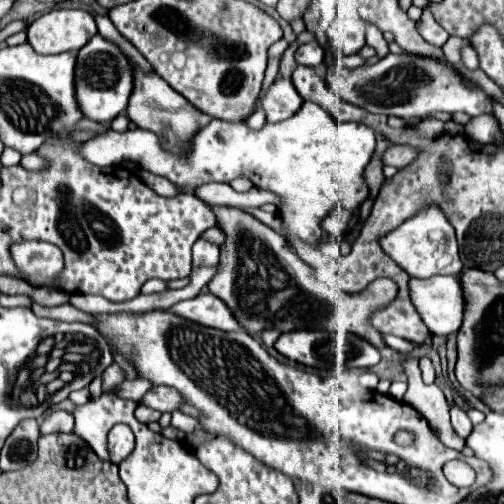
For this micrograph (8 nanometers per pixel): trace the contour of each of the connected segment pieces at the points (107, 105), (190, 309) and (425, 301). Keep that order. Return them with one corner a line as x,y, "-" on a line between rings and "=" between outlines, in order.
95,34
77,52
75,80
77,80
77,104
81,104
81,112
85,112
85,118
95,122
111,122
117,114
125,112
133,90
133,72
127,56
121,52
117,44
=
199,294
193,300
177,302
173,304
173,308
169,308
169,312
173,312
175,316
185,316
185,320
191,320
195,324
225,332
241,328
239,322
233,318
231,310
221,304
221,300
217,300
217,296
213,294
=
431,276
425,280
409,278
411,302
433,336
449,336
461,328
465,314
465,298
461,292
461,284
455,276

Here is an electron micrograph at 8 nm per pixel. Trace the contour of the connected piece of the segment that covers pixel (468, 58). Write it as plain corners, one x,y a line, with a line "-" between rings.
465,46
463,50
461,50
461,54
463,54
463,64
467,66
467,68
471,68
471,70
475,70
475,68
479,68
479,60
477,60
477,52
471,48
471,46

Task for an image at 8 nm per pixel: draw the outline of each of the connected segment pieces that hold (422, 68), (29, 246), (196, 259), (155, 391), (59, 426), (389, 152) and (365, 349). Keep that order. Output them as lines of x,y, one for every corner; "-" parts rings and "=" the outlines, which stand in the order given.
387,54
377,64
363,64
353,70
335,62
327,68
325,82
331,92
353,106
361,106
373,114
399,116
405,120
411,116
427,118
433,112
465,112
469,116
481,116
491,114
493,110
491,98
483,90
467,88
465,80
451,66
413,54
=
19,242
11,246
17,268
45,288
57,288
55,276
63,270
63,254
49,242
=
197,240
193,244
193,268
215,266
219,262
219,246
207,240
=
153,386
141,402
159,412
175,412
181,404
185,404
185,400
181,400
181,394
169,386
=
55,410
45,416
41,424
43,434
53,434
53,432
73,432
73,416
65,410
=
389,146
383,156
381,156
381,162
387,164
387,166
395,166
395,168
403,168
407,166
409,162
415,160
415,150
409,148
409,146
=
355,334
347,336
343,354
343,368
371,368
381,360
379,350

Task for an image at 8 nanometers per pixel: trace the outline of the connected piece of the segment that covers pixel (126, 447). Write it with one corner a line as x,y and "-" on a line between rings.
115,424
109,432
107,438
107,450
109,450
109,460
113,464
119,464
121,460
125,460
135,448
135,436
131,432
129,426
125,424

